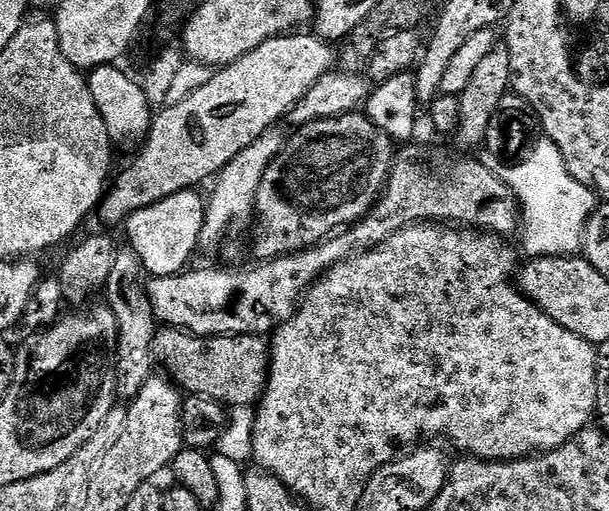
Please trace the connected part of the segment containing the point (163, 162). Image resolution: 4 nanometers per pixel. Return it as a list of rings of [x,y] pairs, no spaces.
[[[291,32],[283,34],[280,38],[270,38],[264,44],[260,44],[260,48],[256,48],[252,52],[248,52],[244,56],[240,56],[240,60],[236,60],[231,66],[221,67],[221,69],[214,73],[212,80],[209,80],[208,84],[204,84],[202,87],[196,88],[195,91],[191,92],[190,95],[185,96],[184,100],[181,100],[178,104],[172,104],[171,106],[163,105],[161,107],[162,111],[160,111],[159,114],[157,111],[157,113],[153,115],[150,123],[150,130],[146,133],[145,139],[140,146],[142,151],[135,156],[134,163],[132,163],[118,179],[115,177],[112,185],[105,191],[104,197],[100,202],[100,212],[102,210],[103,220],[110,226],[116,225],[117,222],[118,225],[125,223],[126,219],[132,217],[140,208],[156,204],[160,200],[167,198],[168,196],[172,196],[181,190],[201,187],[201,182],[204,181],[209,174],[210,177],[218,175],[220,171],[222,171],[225,166],[240,153],[241,150],[248,148],[248,144],[255,142],[261,134],[265,134],[267,130],[271,129],[271,127],[278,123],[276,121],[280,118],[285,119],[287,115],[289,115],[290,110],[297,105],[298,101],[300,101],[306,93],[308,93],[309,89],[312,88],[312,86],[316,84],[321,77],[332,70],[332,67],[336,62],[336,50],[331,43],[319,38],[317,33],[302,33],[306,32]]]

